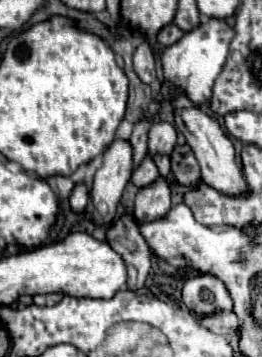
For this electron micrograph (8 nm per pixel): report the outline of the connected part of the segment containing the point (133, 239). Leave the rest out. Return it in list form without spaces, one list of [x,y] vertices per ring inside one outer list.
[[[122,215],[108,231],[106,243],[124,259],[128,269],[128,289],[136,291],[144,287],[144,281],[150,271],[150,247],[138,233],[138,225],[134,215]]]

